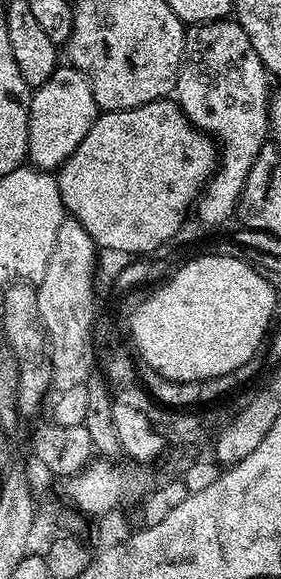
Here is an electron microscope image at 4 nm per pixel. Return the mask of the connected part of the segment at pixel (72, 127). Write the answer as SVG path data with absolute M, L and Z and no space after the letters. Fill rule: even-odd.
M59 67L48 79L48 83L37 86L30 98L30 147L28 157L31 162L40 162L41 168L54 171L70 156L70 152L88 135L92 123L98 118L99 108L94 102L90 81L73 67ZM42 145L46 148L46 158L42 157ZM34 160L34 161L33 161Z

